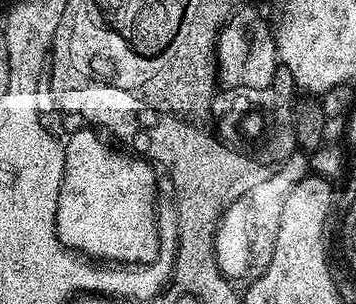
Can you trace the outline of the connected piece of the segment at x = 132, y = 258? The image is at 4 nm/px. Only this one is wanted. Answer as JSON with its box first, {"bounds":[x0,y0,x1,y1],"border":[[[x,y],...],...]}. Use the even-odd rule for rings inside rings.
{"bounds":[58,129,157,265],"border":[[[75,129],[64,147],[65,169],[58,195],[58,237],[72,251],[111,265],[140,265],[157,243],[141,239],[141,201],[135,193],[135,177],[129,177],[129,163],[93,139],[91,133]]]}

